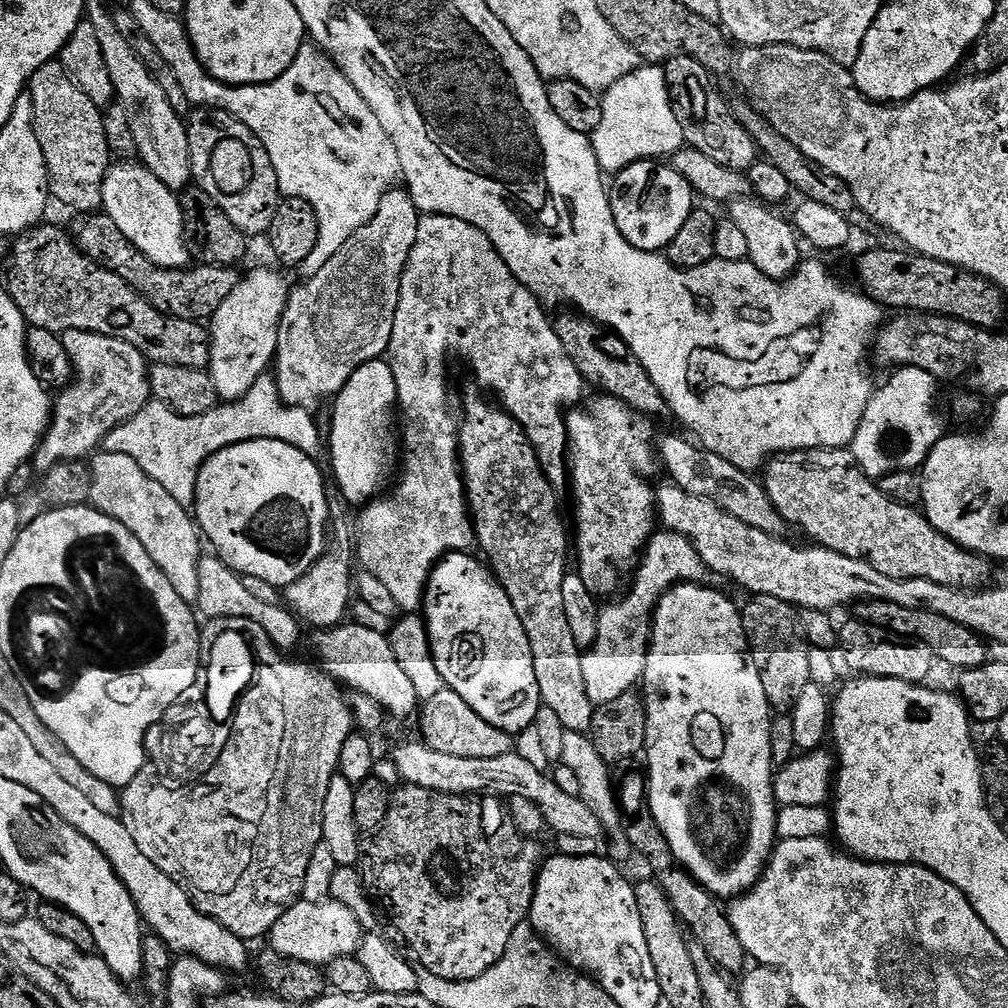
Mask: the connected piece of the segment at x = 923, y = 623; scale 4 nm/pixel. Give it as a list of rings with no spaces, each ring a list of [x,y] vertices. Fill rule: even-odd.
[[[886,599],[857,601],[855,608],[855,619],[878,626],[879,629],[886,629],[887,632],[896,633],[900,637],[921,641],[924,645],[930,646],[937,661],[942,660],[956,668],[955,670],[981,668],[989,661],[990,655],[988,656],[985,639],[979,633],[962,623],[946,618],[945,615],[925,608],[902,606],[899,601]]]

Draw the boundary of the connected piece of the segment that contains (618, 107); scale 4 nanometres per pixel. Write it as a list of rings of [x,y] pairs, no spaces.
[[[641,66],[614,82],[603,93],[600,109],[602,122],[590,133],[590,139],[600,171],[605,174],[618,173],[639,160],[671,157],[685,147],[682,126],[674,118],[663,67]]]

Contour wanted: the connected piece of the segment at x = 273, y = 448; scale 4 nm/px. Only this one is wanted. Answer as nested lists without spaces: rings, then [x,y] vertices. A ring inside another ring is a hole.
[[[251,440],[235,444],[229,448],[222,449],[218,454],[214,454],[200,468],[200,473],[196,479],[196,503],[194,505],[194,519],[202,533],[203,539],[213,544],[215,555],[225,560],[234,571],[239,572],[241,576],[250,578],[262,578],[262,582],[270,582],[277,590],[283,590],[289,584],[298,582],[302,574],[306,574],[318,562],[318,558],[328,542],[328,505],[330,495],[324,490],[324,476],[320,473],[321,465],[315,460],[311,460],[302,450],[290,446],[286,442],[277,440]]]

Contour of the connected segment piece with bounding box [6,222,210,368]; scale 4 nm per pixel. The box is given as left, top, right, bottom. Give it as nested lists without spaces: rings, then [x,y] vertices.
[[[49,222],[41,223],[39,226],[33,228],[31,232],[25,232],[15,237],[14,243],[10,248],[10,255],[6,260],[6,263],[8,263],[8,281],[6,281],[8,293],[12,301],[18,306],[18,310],[24,316],[25,321],[27,321],[31,327],[45,328],[57,334],[73,332],[74,330],[86,330],[87,332],[97,332],[103,336],[109,336],[110,338],[125,340],[126,342],[130,342],[130,346],[137,348],[144,356],[145,360],[148,361],[150,357],[156,356],[152,364],[169,364],[170,366],[182,366],[183,368],[204,368],[205,365],[207,365],[208,349],[210,347],[210,336],[207,331],[199,332],[199,330],[196,329],[199,327],[191,320],[186,324],[164,324],[164,318],[160,320],[160,311],[154,306],[150,306],[146,302],[146,298],[142,298],[129,284],[122,282],[122,278],[118,278],[118,274],[114,274],[105,268],[100,268],[98,262],[94,262],[90,258],[83,256],[78,249],[76,249],[76,244],[73,243],[71,235],[69,235],[65,229],[63,232],[62,229],[55,228],[54,225],[48,223]]]

